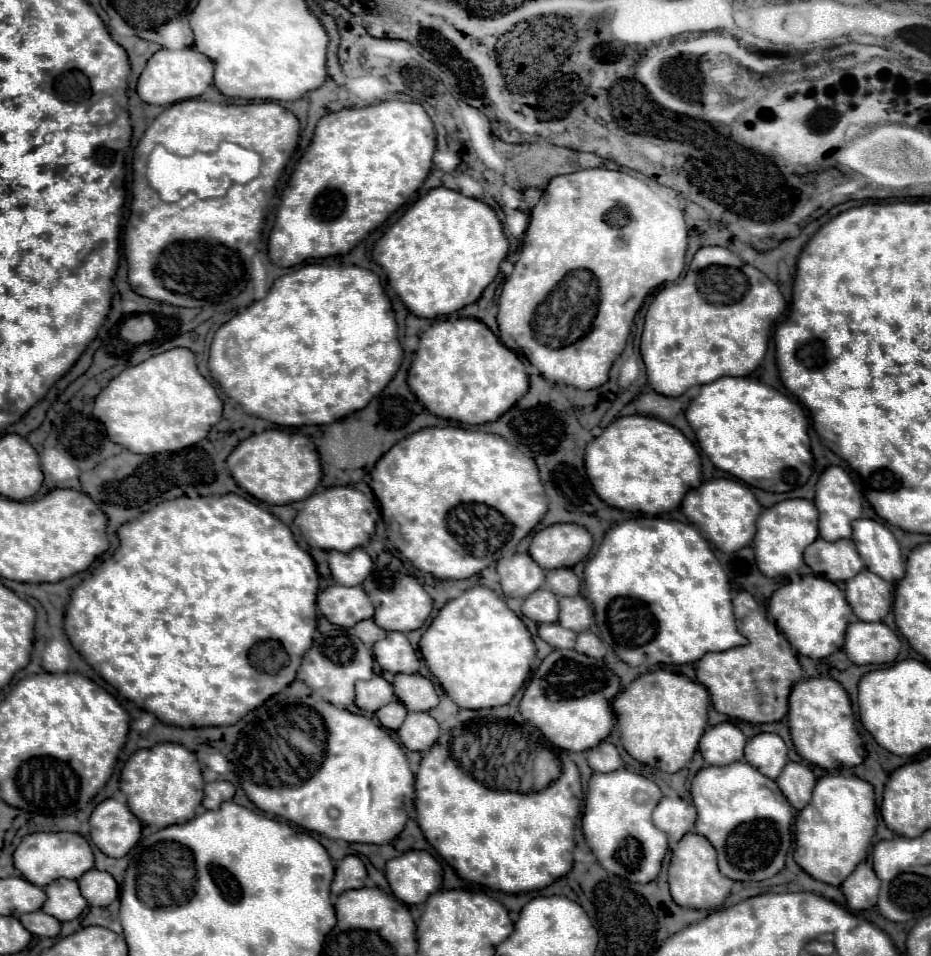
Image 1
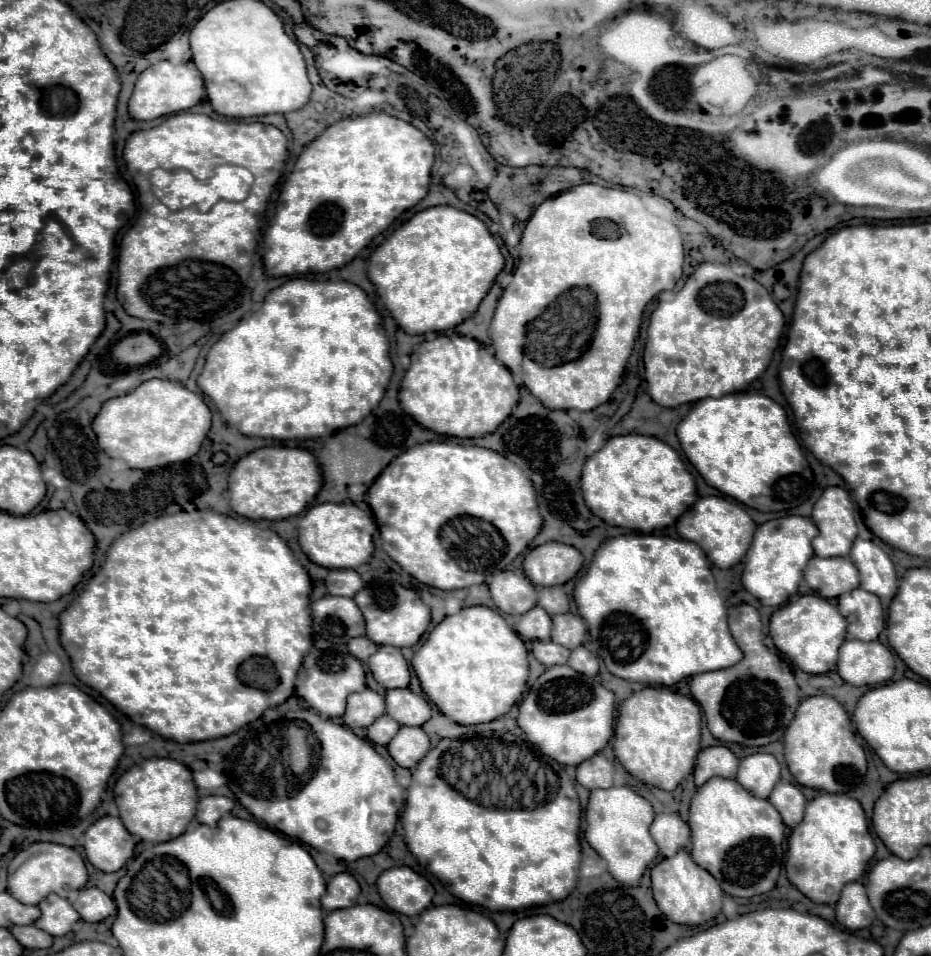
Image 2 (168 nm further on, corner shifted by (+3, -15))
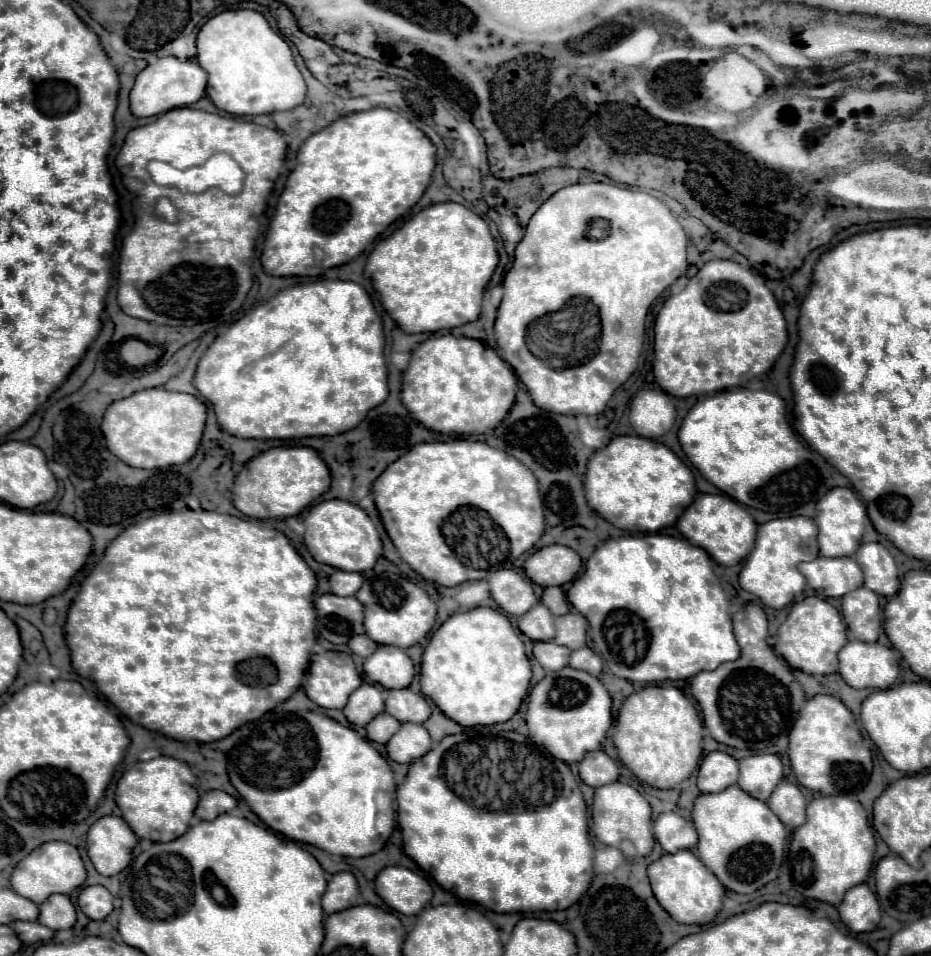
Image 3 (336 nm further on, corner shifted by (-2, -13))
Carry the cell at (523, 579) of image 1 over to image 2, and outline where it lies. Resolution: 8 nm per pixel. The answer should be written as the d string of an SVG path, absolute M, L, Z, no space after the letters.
M494 572L488 582L490 596L504 614L524 614L536 606L536 588L520 572Z

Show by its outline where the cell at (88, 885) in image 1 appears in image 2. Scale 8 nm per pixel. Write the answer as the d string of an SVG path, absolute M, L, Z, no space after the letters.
M100 888L78 890L72 906L86 922L100 922L100 920L116 914L114 900L108 894L104 894Z

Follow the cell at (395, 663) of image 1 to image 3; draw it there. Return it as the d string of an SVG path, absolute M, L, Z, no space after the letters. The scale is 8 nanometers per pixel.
M379 646L363 664L365 674L383 688L407 688L413 680L413 662L397 646Z

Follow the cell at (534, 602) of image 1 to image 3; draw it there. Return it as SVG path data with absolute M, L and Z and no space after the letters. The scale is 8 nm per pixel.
M545 604L533 606L519 618L519 630L531 640L553 640L553 614Z

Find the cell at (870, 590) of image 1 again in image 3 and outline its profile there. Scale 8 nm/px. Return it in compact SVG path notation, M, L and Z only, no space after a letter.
M857 588L843 596L841 604L843 620L851 634L863 642L875 642L881 630L881 606L879 596L873 590Z

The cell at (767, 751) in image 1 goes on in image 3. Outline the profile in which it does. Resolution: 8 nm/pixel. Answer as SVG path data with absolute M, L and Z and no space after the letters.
M757 754L739 762L739 786L759 800L767 800L783 780L783 762L775 754Z

